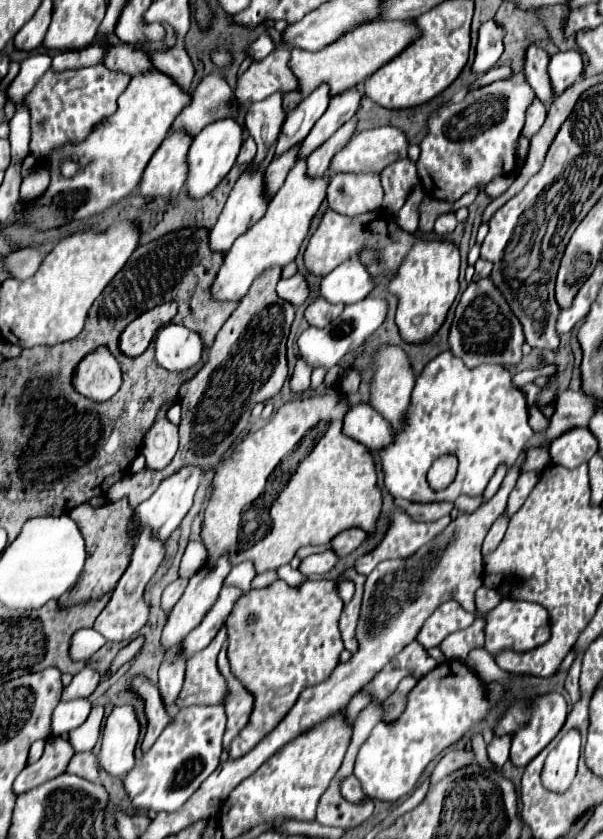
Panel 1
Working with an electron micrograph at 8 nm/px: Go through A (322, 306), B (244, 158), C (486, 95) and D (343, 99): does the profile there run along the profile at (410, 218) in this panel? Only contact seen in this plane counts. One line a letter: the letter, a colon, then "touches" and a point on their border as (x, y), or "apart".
A: apart
B: apart
C: touches (422, 188)
D: apart

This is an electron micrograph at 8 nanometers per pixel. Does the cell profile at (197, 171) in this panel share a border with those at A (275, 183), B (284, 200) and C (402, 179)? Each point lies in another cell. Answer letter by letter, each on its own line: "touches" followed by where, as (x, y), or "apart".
A: apart
B: apart
C: apart

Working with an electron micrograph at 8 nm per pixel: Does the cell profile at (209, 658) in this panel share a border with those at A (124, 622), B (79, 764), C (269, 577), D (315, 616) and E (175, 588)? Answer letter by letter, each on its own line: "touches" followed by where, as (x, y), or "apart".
A: apart
B: apart
C: apart
D: touches (226, 632)
E: apart

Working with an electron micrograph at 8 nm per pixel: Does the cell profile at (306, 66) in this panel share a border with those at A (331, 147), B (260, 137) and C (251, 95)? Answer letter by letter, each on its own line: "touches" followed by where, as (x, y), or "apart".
A: apart
B: touches (282, 104)
C: touches (292, 71)

